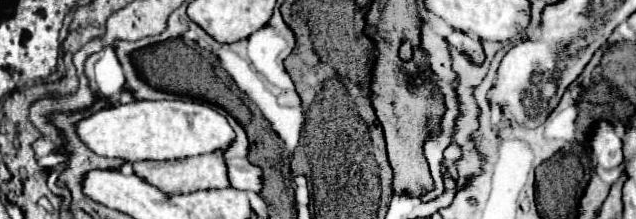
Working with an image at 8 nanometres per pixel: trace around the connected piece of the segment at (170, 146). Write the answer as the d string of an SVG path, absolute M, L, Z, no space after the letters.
M141 100L105 106L99 112L79 120L75 124L75 132L91 152L109 158L123 158L125 162L177 160L211 154L229 146L235 138L233 128L219 108L193 100Z

